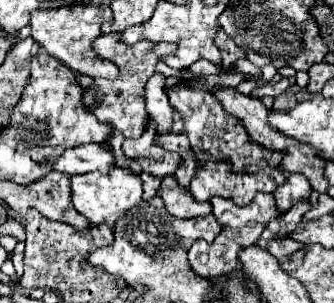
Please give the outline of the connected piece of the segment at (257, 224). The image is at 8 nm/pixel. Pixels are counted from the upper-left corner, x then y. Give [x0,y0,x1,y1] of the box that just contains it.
[189,192,281,278]

